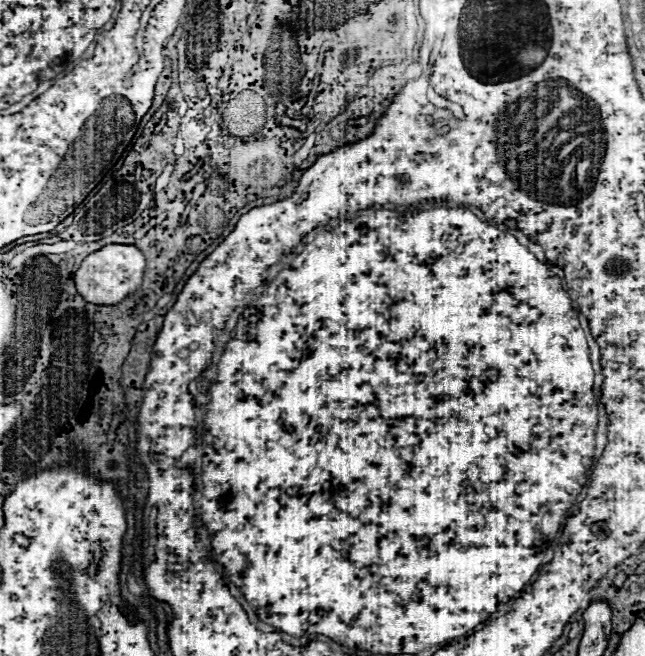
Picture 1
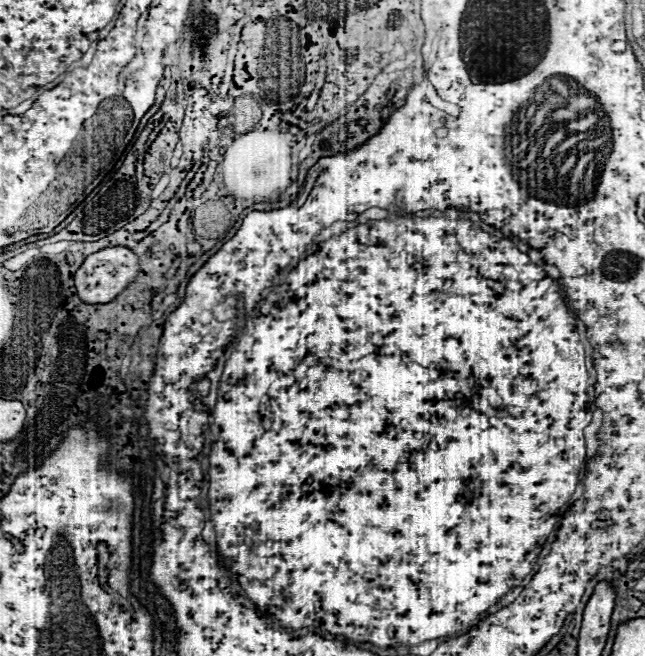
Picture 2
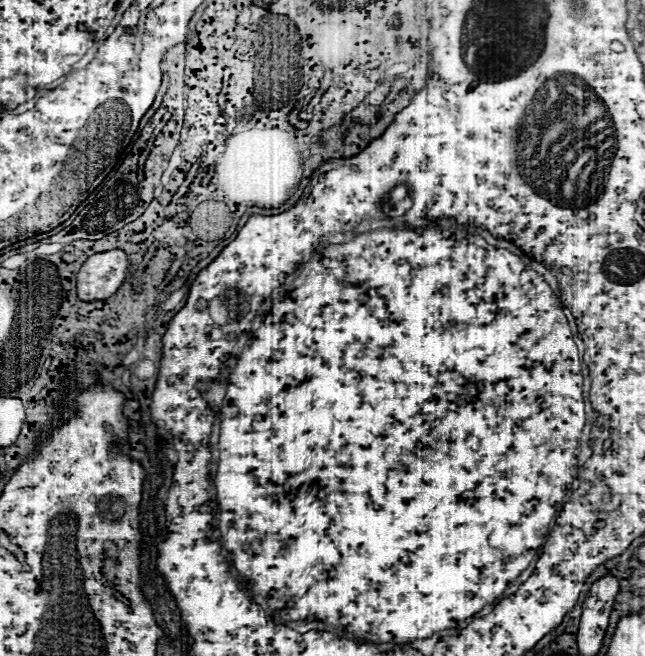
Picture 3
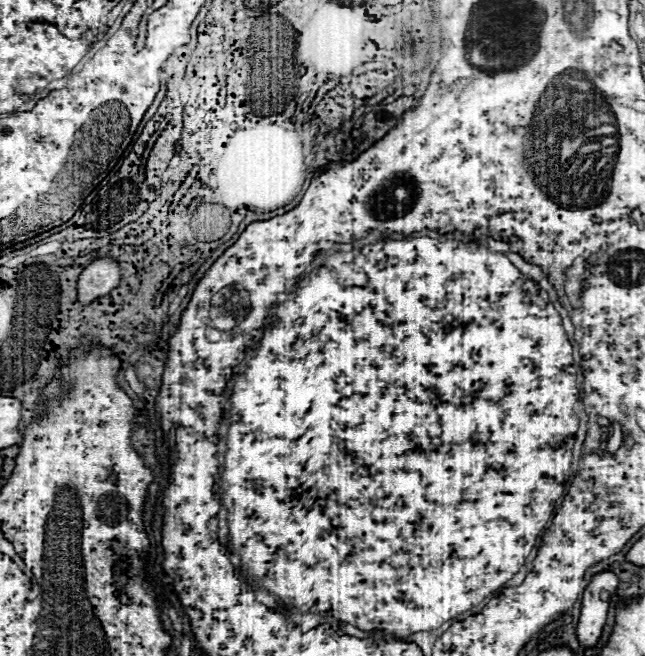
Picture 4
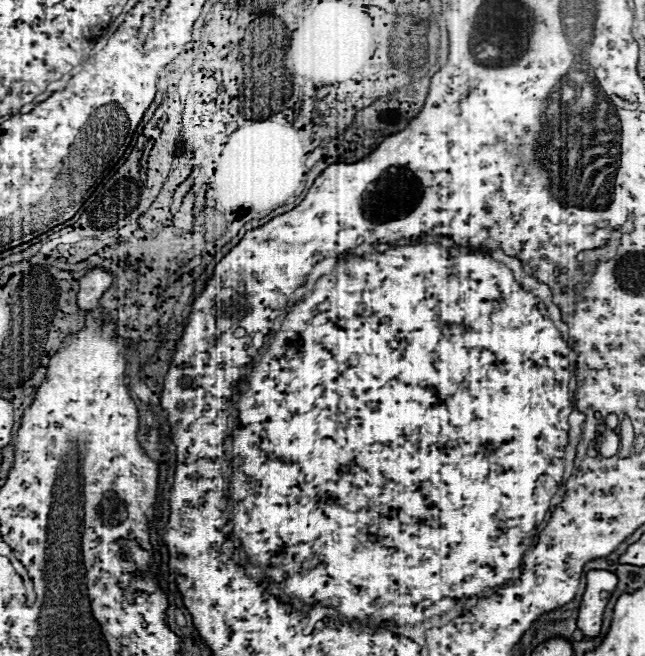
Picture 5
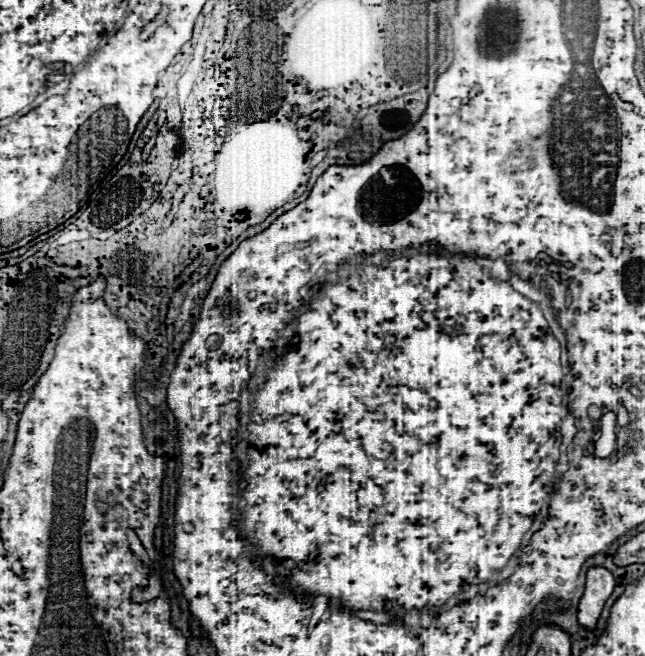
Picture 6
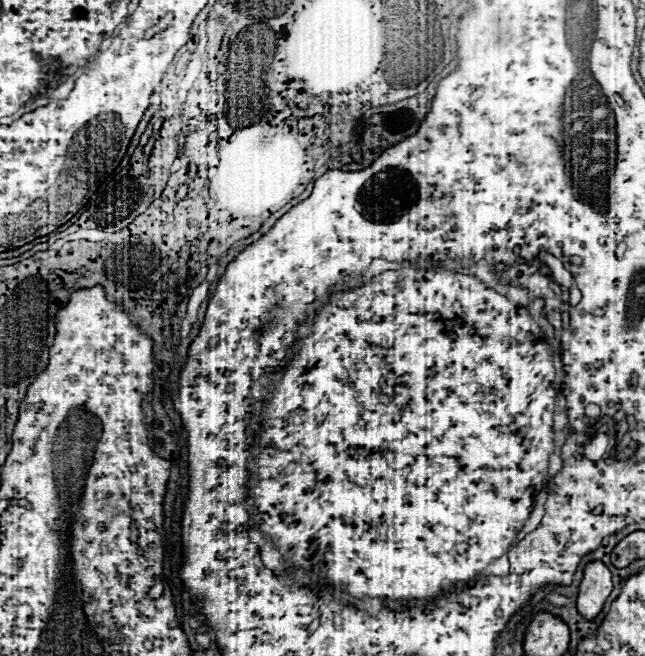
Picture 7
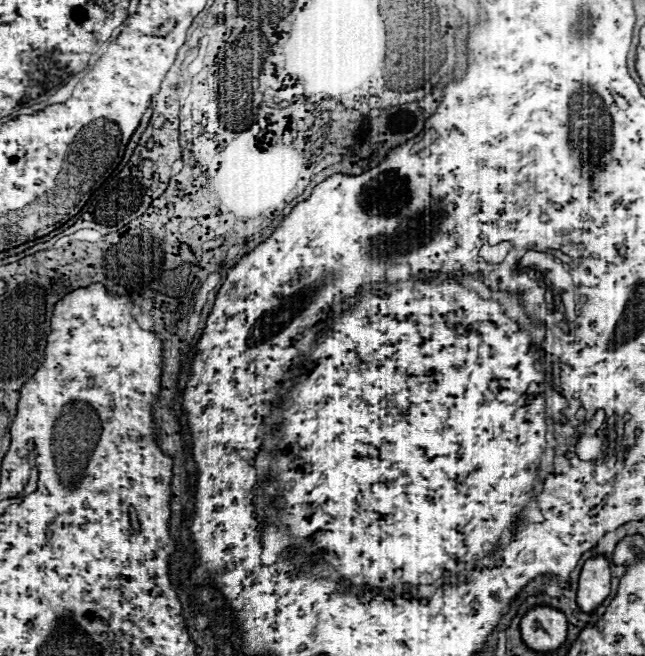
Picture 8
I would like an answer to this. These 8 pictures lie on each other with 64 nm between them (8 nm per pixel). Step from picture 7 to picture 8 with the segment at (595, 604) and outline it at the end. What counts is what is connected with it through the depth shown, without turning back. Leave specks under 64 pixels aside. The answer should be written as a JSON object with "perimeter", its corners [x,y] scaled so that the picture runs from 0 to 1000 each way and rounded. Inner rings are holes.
{"perimeter":[[[940,848],[912,851],[899,872],[896,924],[905,933],[921,933],[946,905],[946,854]]]}

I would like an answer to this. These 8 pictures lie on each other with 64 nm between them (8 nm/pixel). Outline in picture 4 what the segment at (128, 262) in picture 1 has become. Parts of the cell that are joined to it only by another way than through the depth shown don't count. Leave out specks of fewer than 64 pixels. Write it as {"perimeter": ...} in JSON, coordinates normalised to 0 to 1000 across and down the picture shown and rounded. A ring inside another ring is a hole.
{"perimeter":[[[177,393],[146,396],[121,424],[124,463],[143,463],[149,454],[164,451],[186,430],[186,405]]]}

